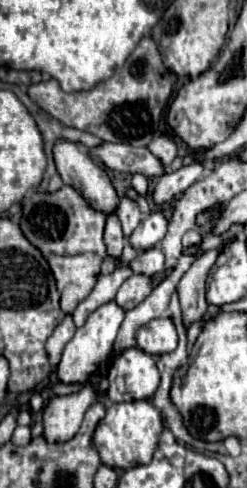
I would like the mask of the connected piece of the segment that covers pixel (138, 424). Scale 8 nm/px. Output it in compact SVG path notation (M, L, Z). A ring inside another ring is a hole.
M130 401L130 403L116 403L106 409L104 419L98 423L92 447L98 451L100 461L112 469L130 469L138 463L148 463L152 453L158 445L158 435L164 423L160 413L150 401Z

